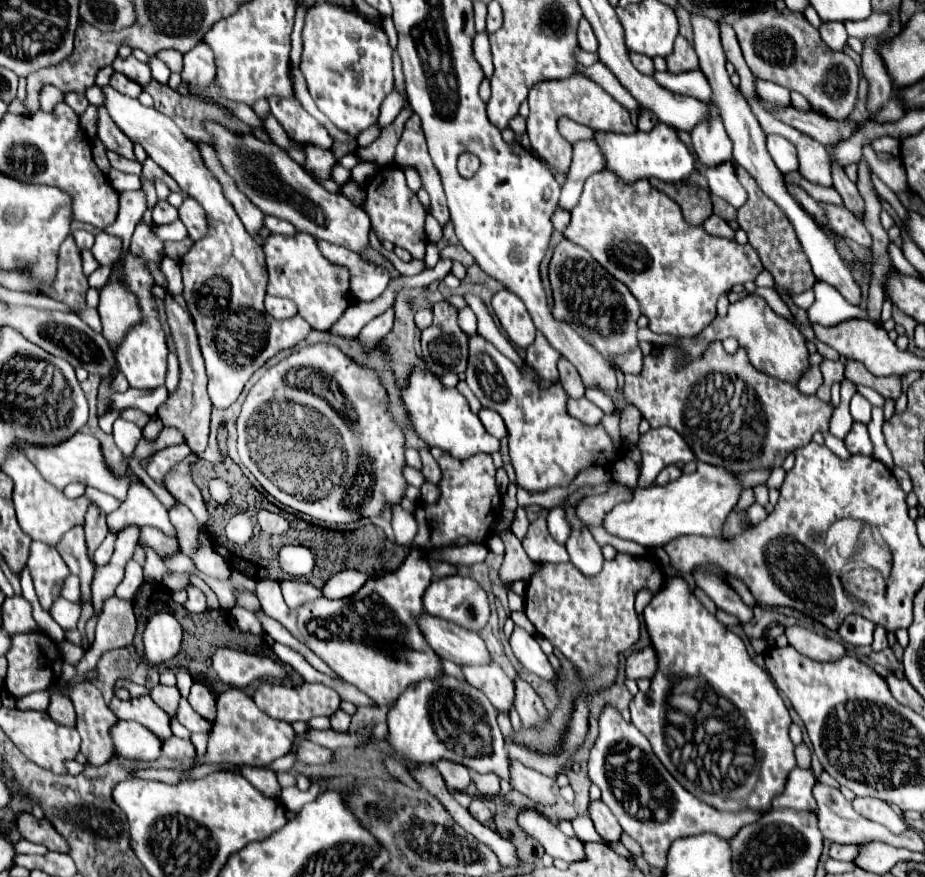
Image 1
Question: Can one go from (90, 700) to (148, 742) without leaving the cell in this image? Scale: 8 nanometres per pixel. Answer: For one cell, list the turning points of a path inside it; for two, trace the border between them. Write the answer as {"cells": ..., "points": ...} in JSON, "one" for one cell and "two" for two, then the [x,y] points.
{"cells":"two","points":[[116,757],[115,743],[111,736],[111,730],[120,721]]}

